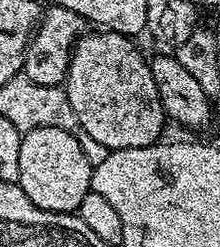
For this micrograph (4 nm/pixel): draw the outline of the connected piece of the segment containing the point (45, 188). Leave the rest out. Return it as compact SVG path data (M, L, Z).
M44 126L22 133L16 183L40 210L77 213L84 194L90 192L91 171L91 162L80 150L80 142L68 130Z

